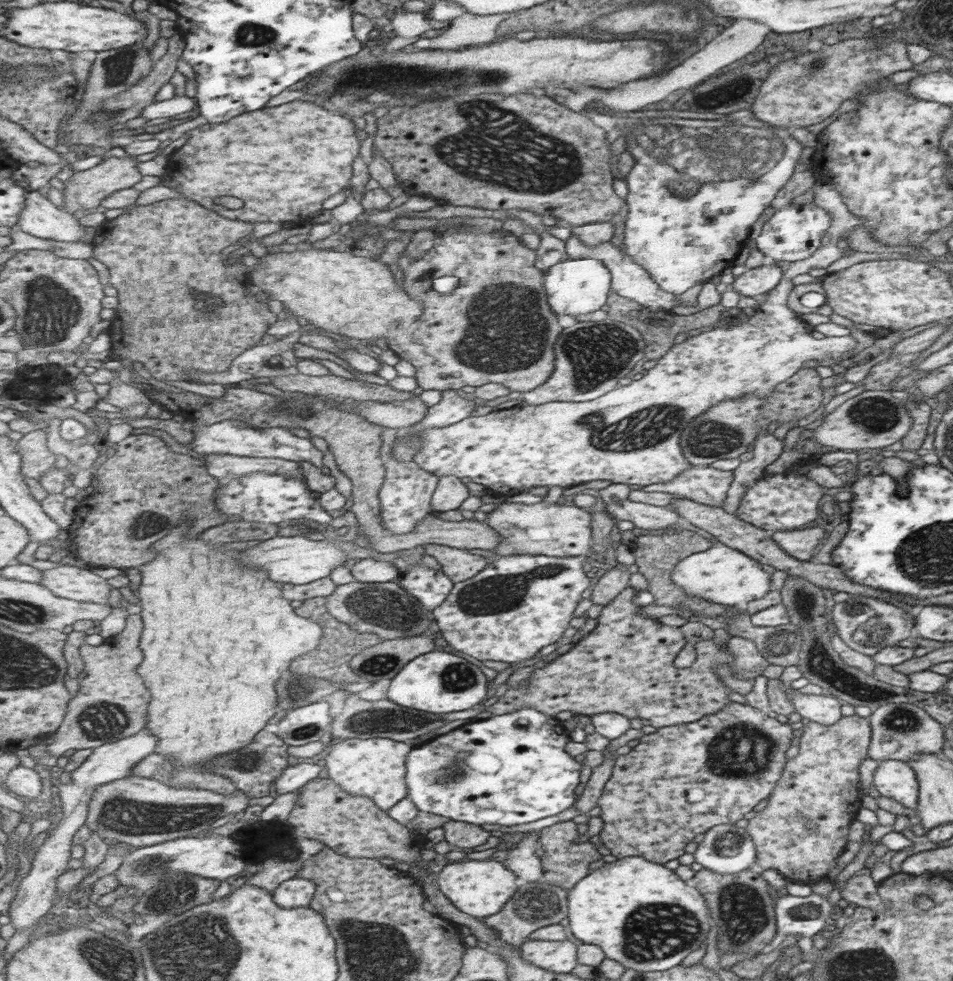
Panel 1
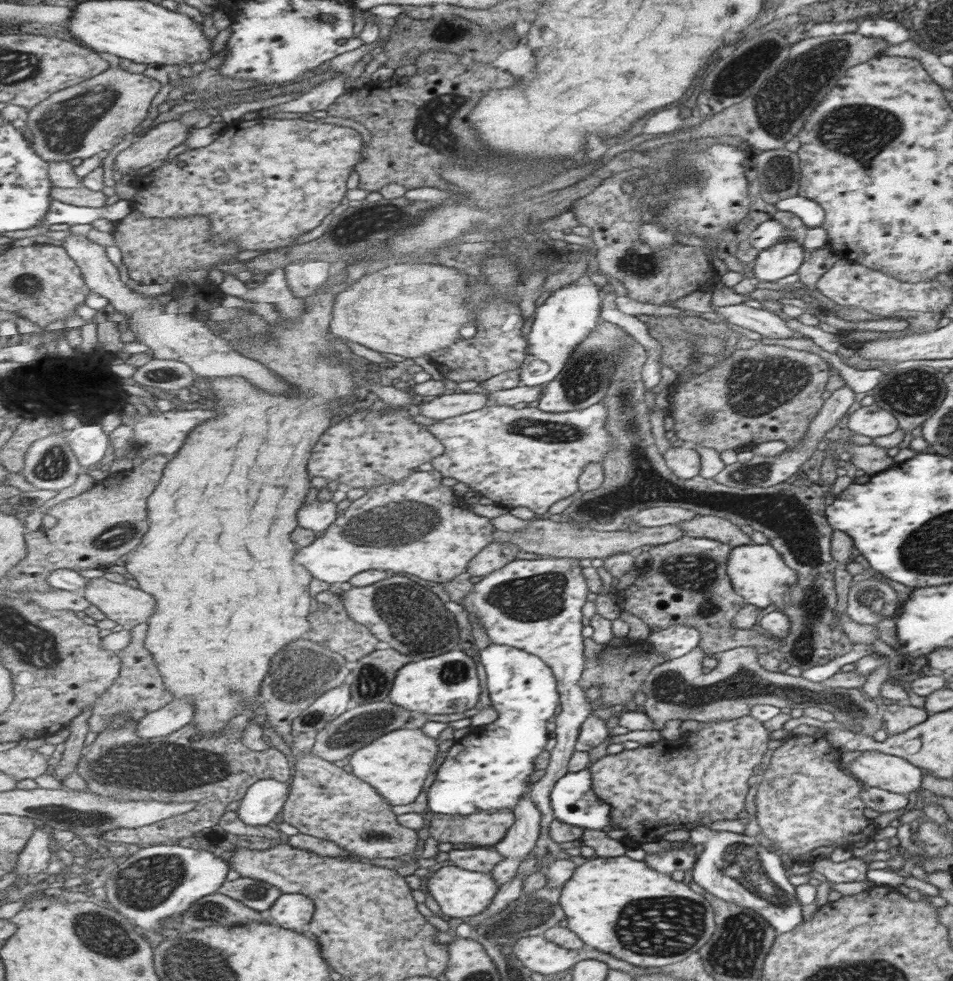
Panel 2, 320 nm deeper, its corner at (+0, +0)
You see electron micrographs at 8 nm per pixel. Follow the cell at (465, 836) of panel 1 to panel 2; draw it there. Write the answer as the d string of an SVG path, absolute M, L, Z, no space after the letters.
M489 810L472 815L432 814L429 832L438 842L469 843L479 847L497 844L515 820L513 811Z

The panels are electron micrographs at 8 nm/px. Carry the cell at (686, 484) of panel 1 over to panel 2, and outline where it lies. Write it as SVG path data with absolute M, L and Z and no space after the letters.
M677 442L662 455L676 478L689 480L699 475L700 456L690 445Z

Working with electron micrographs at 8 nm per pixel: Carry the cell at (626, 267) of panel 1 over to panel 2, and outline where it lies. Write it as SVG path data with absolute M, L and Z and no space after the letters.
M743 303L723 307L710 305L710 307L717 311L719 317L726 318L727 324L736 324L741 328L752 330L765 339L801 337L801 334L789 329L785 321L765 309L747 307Z

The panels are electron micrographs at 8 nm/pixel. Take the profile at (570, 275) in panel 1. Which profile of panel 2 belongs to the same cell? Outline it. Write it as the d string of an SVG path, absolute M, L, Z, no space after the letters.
M581 277L551 293L534 310L533 322L527 334L527 361L517 370L521 385L537 387L551 382L567 366L568 358L583 339L595 329L599 314L599 288L593 282L581 282Z

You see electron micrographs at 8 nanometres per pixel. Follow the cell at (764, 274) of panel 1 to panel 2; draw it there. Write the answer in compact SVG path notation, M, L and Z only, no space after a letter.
M787 239L761 249L752 262L752 271L758 280L773 282L795 273L804 259L802 246Z

